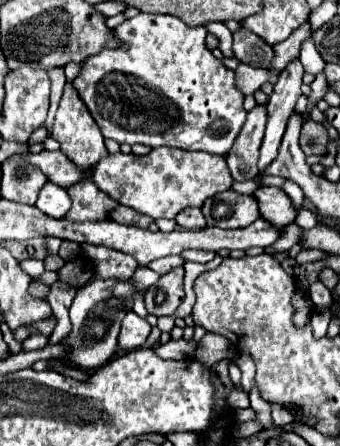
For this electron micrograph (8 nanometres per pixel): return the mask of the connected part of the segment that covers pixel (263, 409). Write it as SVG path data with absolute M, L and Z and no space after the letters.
M256 384L252 386L252 392L250 392L250 408L256 412L256 420L258 420L260 424L264 424L264 428L278 428L278 426L274 424L274 420L270 420L270 418L272 418L272 416L270 416L270 404L260 398Z

